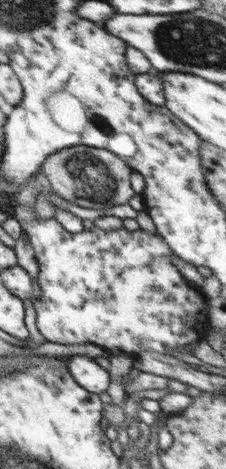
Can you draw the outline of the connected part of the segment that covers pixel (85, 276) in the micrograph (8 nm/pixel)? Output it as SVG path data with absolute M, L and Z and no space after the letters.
M18 203L16 218L34 246L39 265L38 285L42 294L34 299L36 323L45 341L62 345L97 345L114 356L134 356L140 351L175 355L177 347L199 341L207 334L210 319L209 298L198 292L176 267L176 255L160 234L144 230L128 231L124 227L104 231L94 226L80 233L66 231L52 217L36 215L34 207Z

